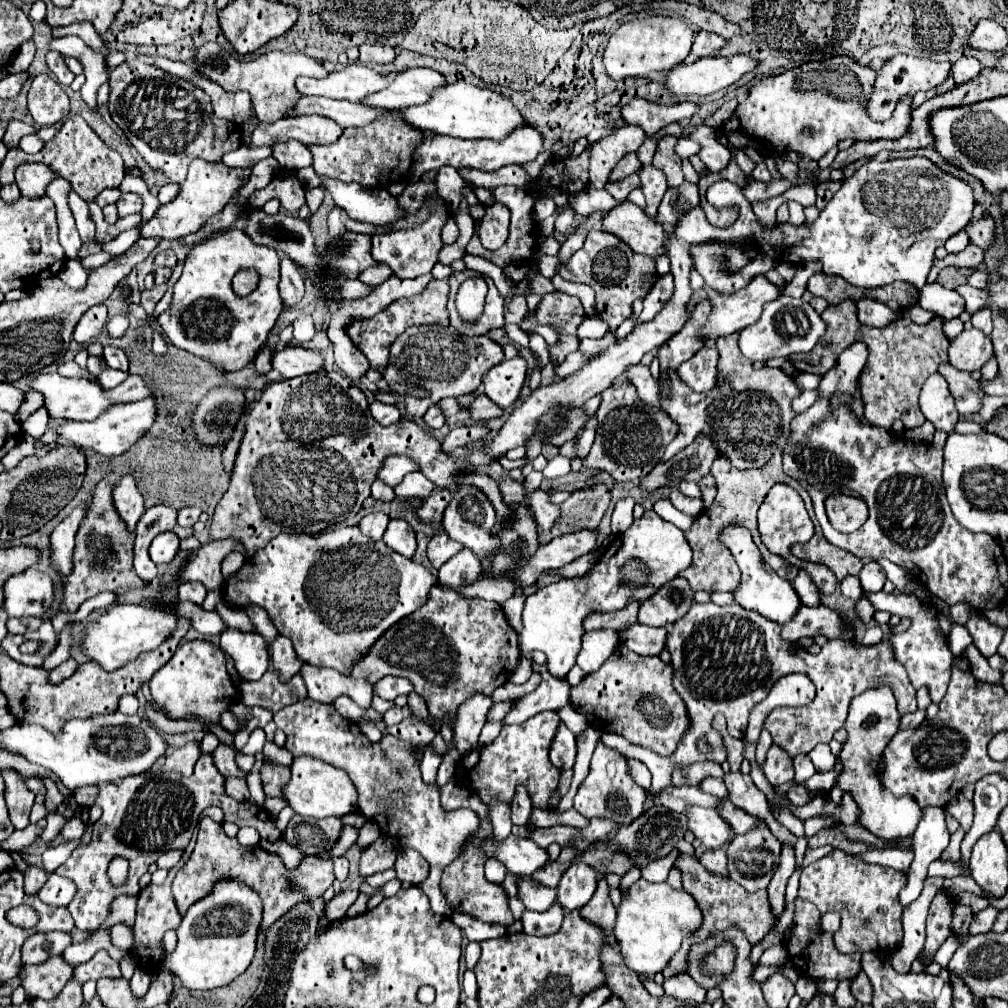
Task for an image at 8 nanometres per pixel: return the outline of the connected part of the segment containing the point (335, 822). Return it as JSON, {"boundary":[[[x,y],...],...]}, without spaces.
{"boundary":[[[294,816],[286,828],[284,838],[298,846],[304,854],[318,854],[322,850],[330,850],[342,830],[340,818],[326,818],[316,820],[308,816]]]}

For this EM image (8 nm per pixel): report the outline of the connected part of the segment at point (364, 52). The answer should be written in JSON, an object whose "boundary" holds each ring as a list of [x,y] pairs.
{"boundary":[[[364,44],[359,47],[360,62],[374,62],[374,64],[390,64],[396,58],[396,50],[390,46],[378,44]]]}

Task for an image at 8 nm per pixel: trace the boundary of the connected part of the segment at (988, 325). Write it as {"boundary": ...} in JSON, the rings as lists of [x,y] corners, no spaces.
{"boundary":[[[978,310],[974,316],[972,316],[972,326],[990,334],[992,332],[992,314],[988,310]]]}

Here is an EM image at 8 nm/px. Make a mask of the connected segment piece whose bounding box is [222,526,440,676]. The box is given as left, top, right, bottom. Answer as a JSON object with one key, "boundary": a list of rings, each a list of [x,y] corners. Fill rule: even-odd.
{"boundary":[[[344,526],[344,528],[332,530],[332,532],[324,532],[324,534],[318,534],[318,536],[310,536],[310,534],[288,534],[288,536],[282,534],[282,536],[276,536],[274,540],[268,542],[266,548],[258,550],[256,554],[252,554],[252,556],[242,564],[242,568],[240,568],[238,572],[234,572],[228,580],[224,580],[224,584],[222,584],[222,598],[224,598],[224,602],[226,602],[228,606],[232,606],[232,608],[246,608],[248,604],[264,608],[264,610],[268,612],[270,620],[274,622],[276,630],[278,630],[282,636],[286,636],[286,638],[292,640],[294,652],[296,652],[296,656],[298,656],[302,662],[314,664],[314,666],[324,666],[324,668],[334,668],[334,670],[338,670],[340,674],[350,676],[352,666],[354,666],[362,656],[366,656],[366,654],[370,652],[370,648],[374,646],[374,642],[376,642],[392,624],[396,624],[396,622],[402,620],[404,616],[416,612],[416,610],[428,600],[428,592],[432,590],[432,586],[438,586],[438,584],[440,584],[438,578],[432,576],[430,570],[424,568],[422,564],[416,564],[414,560],[404,558],[402,554],[394,552],[392,548],[388,548],[382,540],[370,540],[368,536],[364,536],[364,534],[360,532],[358,526]]]}

